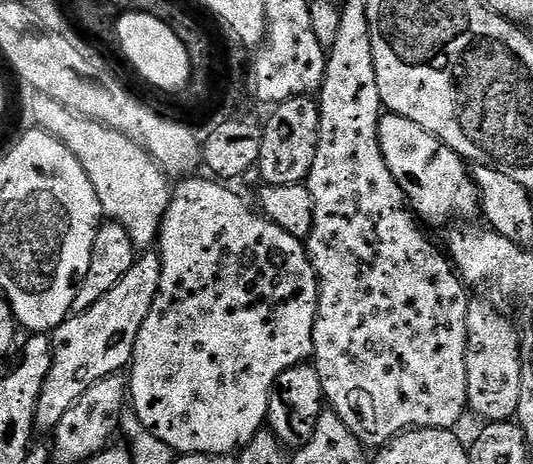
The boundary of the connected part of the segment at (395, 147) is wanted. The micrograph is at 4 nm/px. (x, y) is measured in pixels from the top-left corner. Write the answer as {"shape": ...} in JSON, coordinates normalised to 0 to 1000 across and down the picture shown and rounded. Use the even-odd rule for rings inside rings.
{"shape":[[[724,241],[711,265],[711,308],[719,317],[719,343],[726,343],[726,360],[734,360],[734,377],[741,377],[773,457],[792,478],[827,485],[833,476],[887,472],[901,461],[902,422],[882,358],[872,341],[839,317],[839,308],[809,291],[809,282],[794,282],[794,274],[771,265],[771,256]]]}

